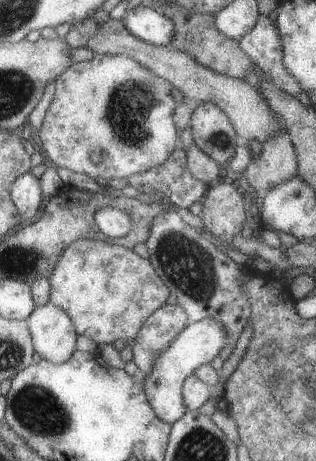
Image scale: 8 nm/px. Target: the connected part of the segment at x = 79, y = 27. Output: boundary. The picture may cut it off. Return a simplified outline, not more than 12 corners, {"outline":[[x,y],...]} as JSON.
{"outline":[[120,19],[75,22],[68,47],[125,55],[213,103],[237,135],[262,143],[282,122],[242,79],[152,45]]}

